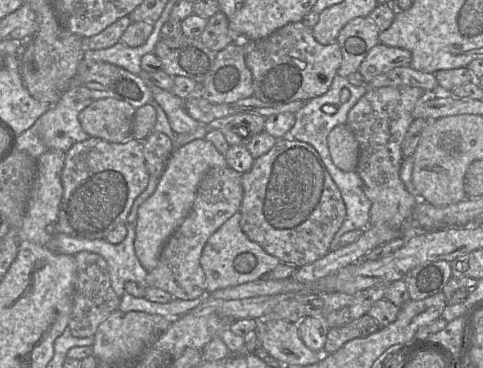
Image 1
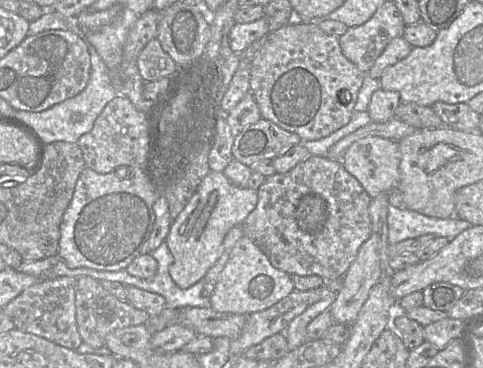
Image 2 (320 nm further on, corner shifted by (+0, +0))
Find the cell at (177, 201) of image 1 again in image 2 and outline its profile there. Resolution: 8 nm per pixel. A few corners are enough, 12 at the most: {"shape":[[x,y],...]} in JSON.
{"shape":[[207,173],[165,238],[179,288],[204,278],[257,191]]}

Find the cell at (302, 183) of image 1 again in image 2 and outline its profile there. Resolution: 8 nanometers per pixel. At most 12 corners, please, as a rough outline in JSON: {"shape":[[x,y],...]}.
{"shape":[[310,155],[266,177],[244,236],[289,275],[343,278],[371,197]]}

